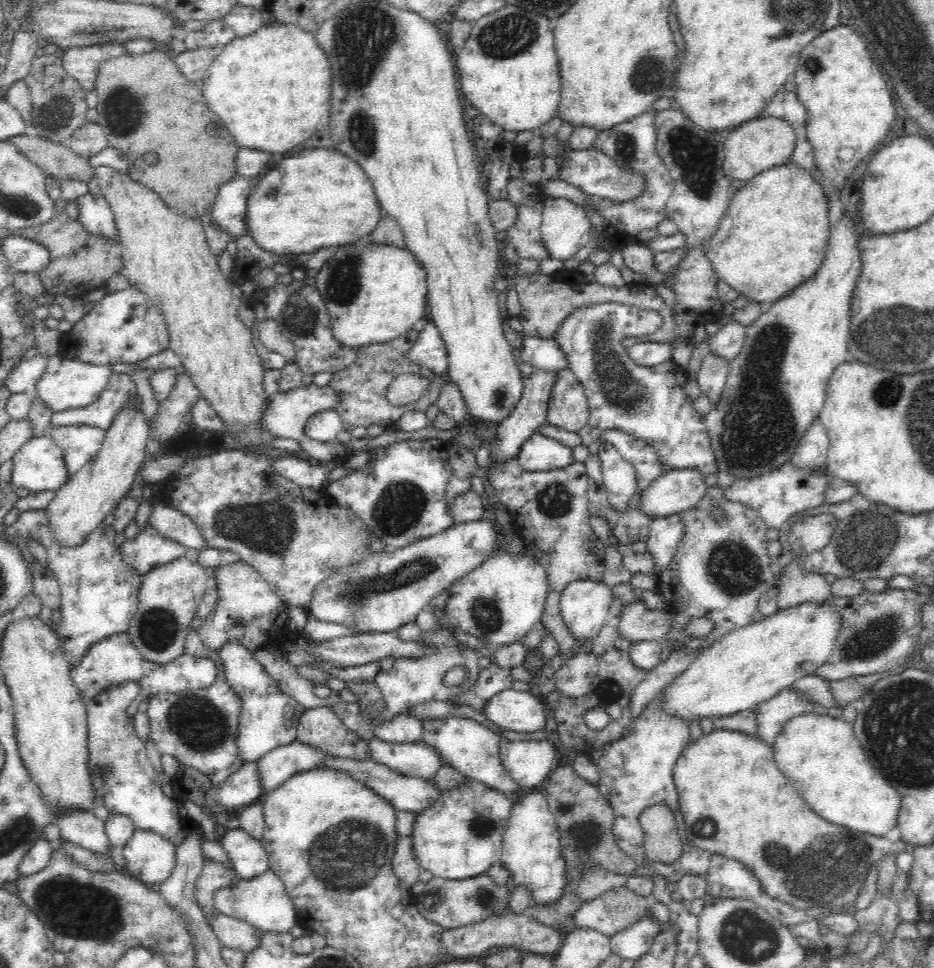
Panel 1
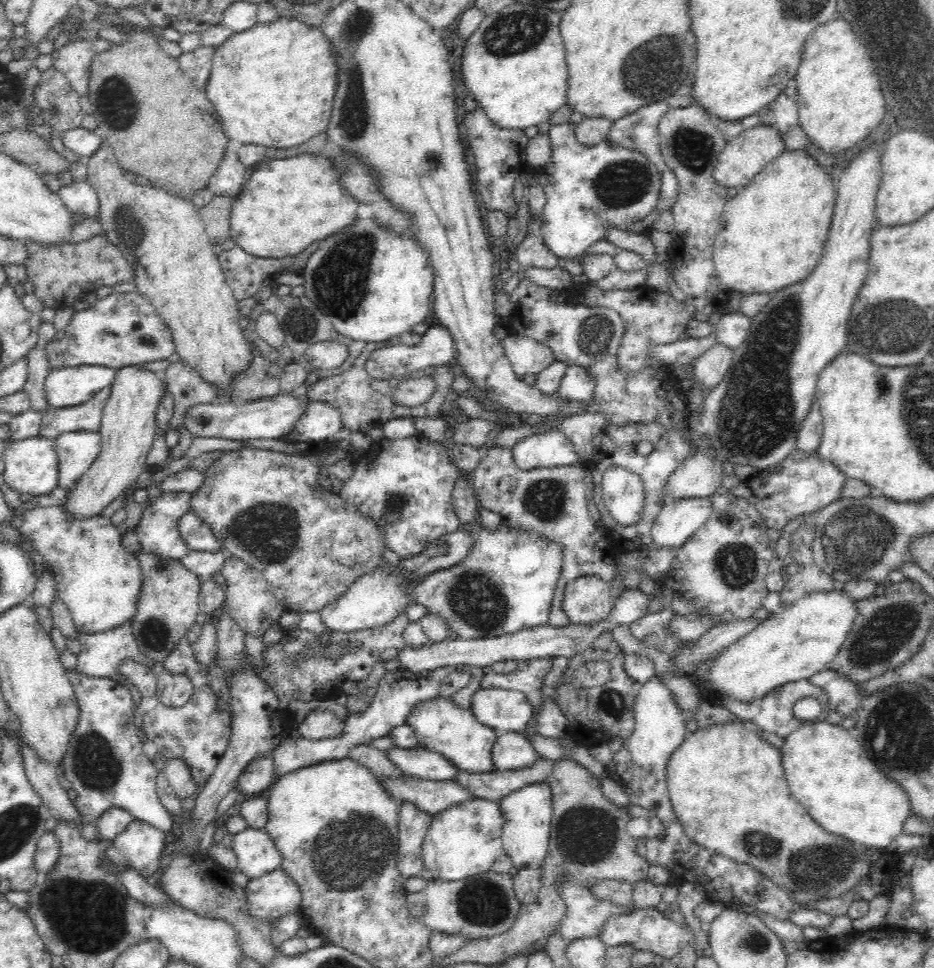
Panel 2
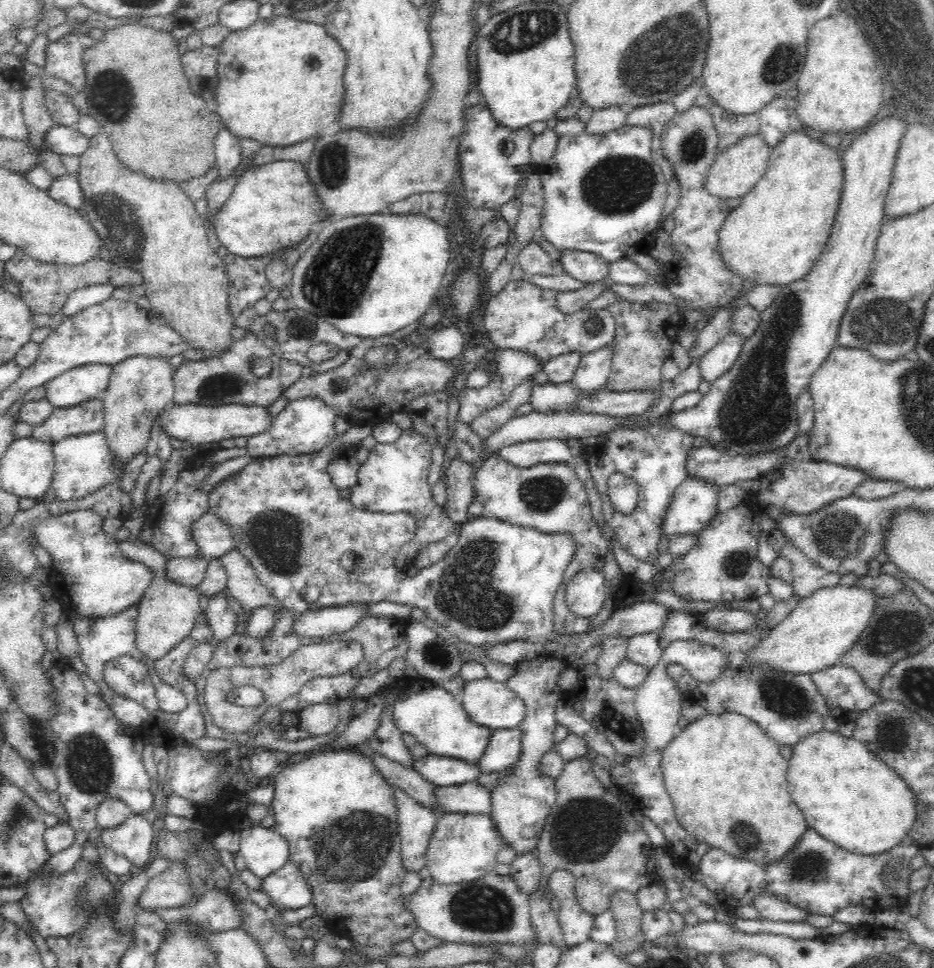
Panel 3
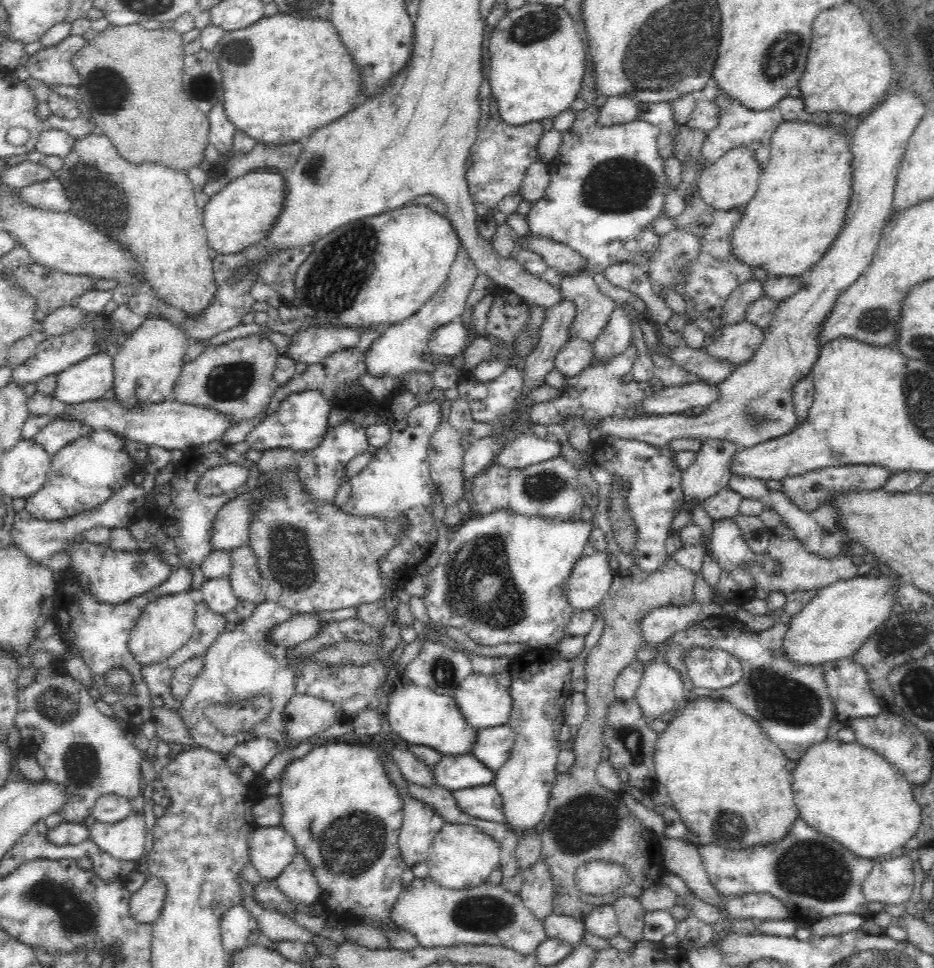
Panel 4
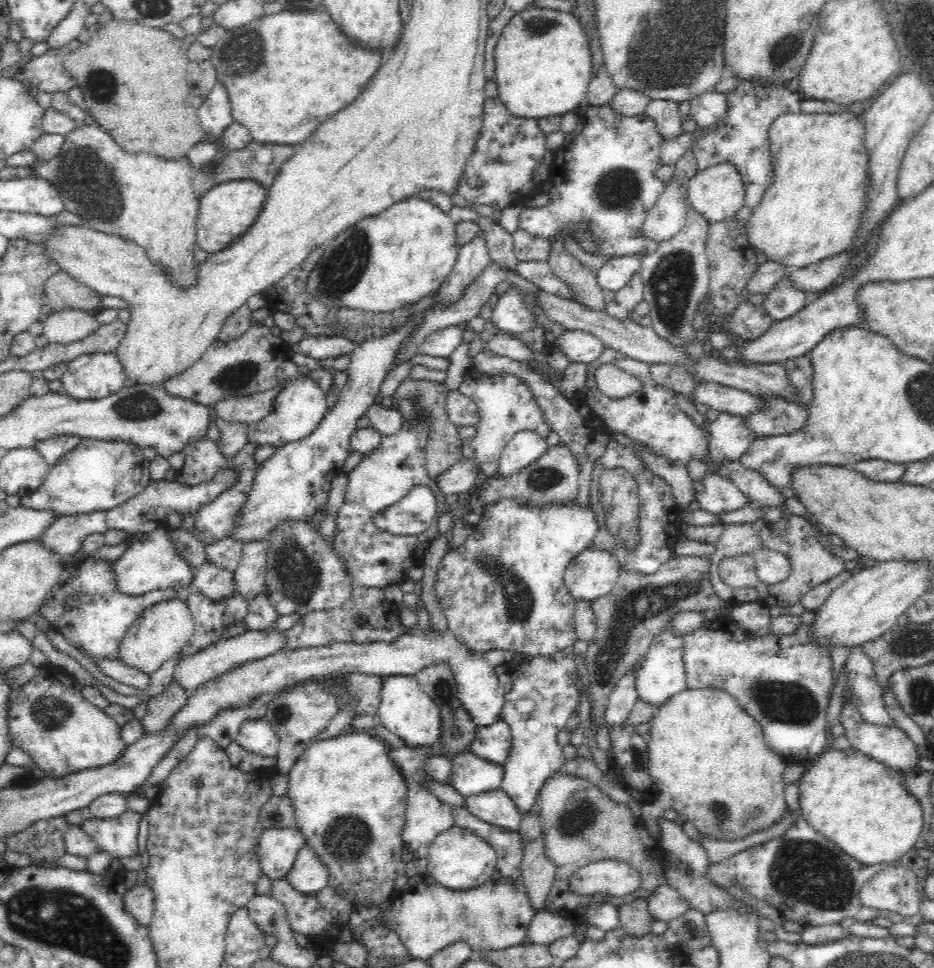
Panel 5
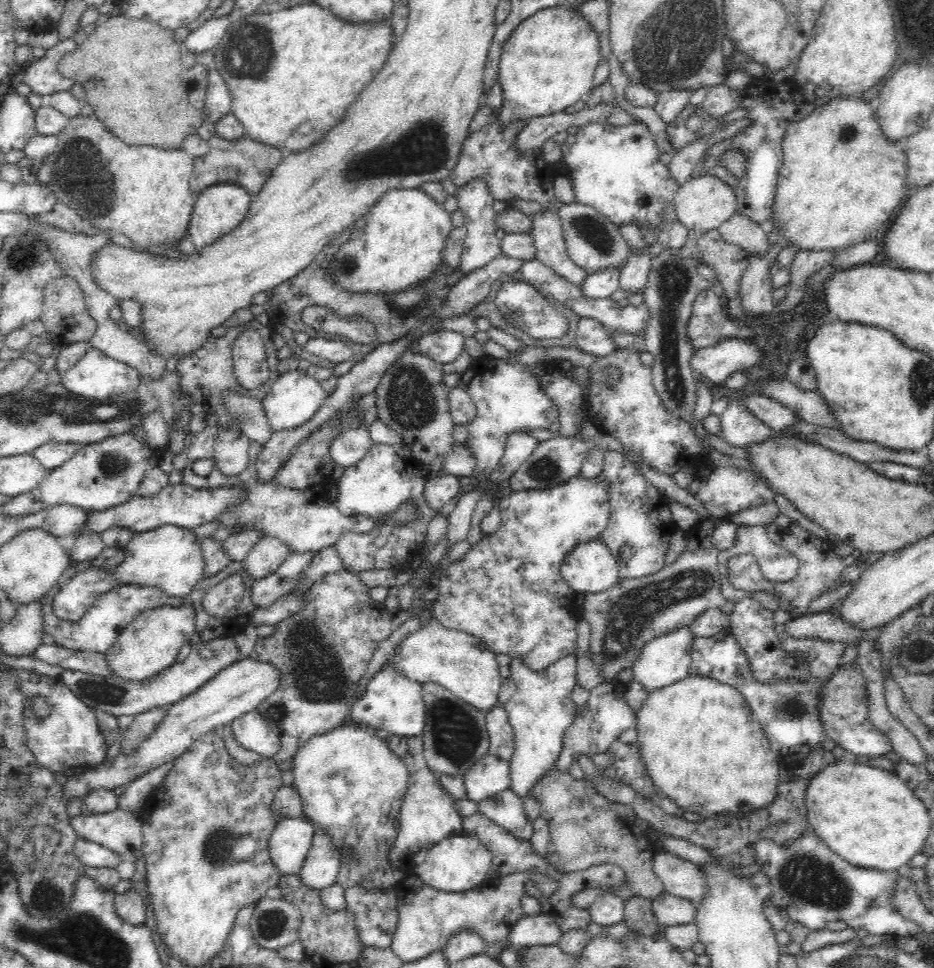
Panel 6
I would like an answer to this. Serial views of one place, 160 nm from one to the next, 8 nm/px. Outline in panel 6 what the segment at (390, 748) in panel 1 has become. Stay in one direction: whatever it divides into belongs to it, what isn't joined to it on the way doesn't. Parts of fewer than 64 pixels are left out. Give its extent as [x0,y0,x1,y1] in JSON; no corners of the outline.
[464,754,510,803]

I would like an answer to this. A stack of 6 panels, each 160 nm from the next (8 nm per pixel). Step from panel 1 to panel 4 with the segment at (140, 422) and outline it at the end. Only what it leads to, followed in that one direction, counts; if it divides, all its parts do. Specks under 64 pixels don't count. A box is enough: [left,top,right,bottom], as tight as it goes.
[112,313,194,409]

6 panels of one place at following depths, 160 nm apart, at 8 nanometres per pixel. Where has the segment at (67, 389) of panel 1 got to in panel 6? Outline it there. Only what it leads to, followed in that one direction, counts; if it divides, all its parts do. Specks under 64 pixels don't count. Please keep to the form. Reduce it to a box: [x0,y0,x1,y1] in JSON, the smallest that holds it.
[61,347,143,400]

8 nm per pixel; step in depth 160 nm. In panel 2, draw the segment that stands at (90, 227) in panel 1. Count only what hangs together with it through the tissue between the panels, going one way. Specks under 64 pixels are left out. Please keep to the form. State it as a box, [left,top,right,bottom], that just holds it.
[56,181,98,219]

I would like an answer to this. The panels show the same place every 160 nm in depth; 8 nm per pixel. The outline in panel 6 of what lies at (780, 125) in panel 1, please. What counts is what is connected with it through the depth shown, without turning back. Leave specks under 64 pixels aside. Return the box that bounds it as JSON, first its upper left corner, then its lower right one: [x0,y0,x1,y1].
[673,175,737,235]

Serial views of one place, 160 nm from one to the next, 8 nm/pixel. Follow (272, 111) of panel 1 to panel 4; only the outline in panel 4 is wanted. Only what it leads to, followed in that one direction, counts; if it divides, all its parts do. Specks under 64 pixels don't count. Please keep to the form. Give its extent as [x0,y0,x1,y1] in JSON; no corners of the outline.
[210,12,363,145]

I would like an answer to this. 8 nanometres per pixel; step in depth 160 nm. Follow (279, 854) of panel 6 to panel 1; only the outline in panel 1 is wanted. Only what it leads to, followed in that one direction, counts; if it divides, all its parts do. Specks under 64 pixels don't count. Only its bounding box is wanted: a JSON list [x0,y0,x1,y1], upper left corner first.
[220,828,270,879]

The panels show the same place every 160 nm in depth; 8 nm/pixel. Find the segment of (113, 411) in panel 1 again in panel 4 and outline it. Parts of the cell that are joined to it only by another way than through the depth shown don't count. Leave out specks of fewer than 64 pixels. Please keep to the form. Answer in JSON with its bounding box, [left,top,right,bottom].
[33,418,91,457]

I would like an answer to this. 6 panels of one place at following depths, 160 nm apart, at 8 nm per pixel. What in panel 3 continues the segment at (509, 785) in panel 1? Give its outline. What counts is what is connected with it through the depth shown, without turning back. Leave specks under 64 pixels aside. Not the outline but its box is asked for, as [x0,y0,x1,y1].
[392,684,493,765]

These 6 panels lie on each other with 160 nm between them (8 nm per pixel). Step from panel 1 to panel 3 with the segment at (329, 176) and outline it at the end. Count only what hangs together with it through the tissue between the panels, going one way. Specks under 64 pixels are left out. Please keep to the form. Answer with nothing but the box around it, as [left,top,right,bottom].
[212,160,324,258]

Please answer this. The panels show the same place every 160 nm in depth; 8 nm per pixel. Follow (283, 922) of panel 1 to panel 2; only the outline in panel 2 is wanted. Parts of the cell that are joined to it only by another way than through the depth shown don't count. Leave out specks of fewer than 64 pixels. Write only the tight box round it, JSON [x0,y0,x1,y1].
[245,867,303,924]

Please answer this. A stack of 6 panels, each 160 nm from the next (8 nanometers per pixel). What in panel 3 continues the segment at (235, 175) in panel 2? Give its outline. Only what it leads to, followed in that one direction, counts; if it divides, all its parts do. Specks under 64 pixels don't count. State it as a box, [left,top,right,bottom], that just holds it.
[214,126,243,179]

